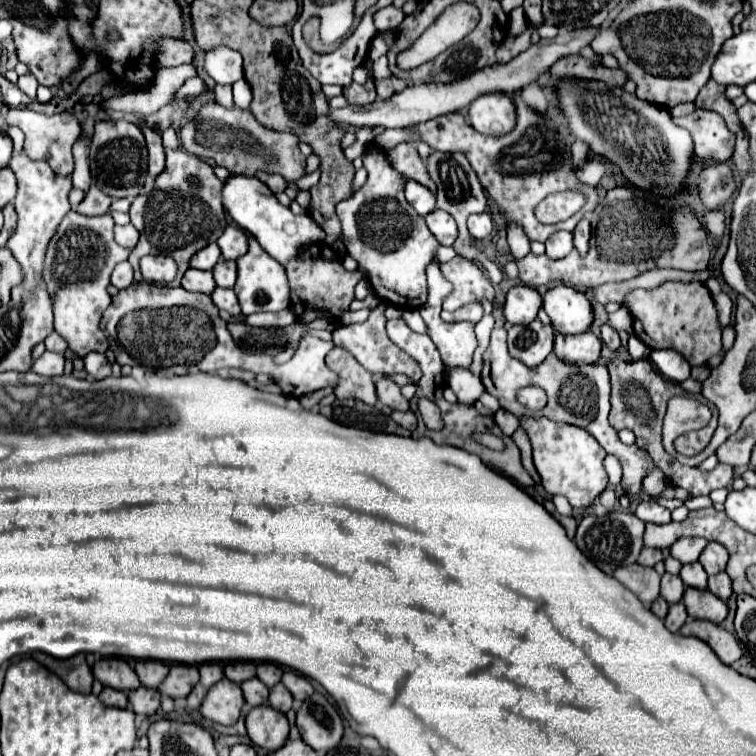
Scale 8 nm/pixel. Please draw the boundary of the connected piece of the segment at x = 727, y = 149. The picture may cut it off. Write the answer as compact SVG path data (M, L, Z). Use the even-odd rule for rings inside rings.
M698 108L696 112L674 118L674 122L692 134L696 156L708 160L708 154L716 162L728 162L734 152L734 134L726 128L724 118L718 112Z

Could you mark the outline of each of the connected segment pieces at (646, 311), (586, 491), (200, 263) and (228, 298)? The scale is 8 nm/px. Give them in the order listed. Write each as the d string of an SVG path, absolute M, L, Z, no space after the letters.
M664 282L652 290L632 290L626 296L634 320L634 334L650 348L670 348L680 352L690 366L706 364L710 356L720 354L720 324L712 294L702 282Z
M522 416L520 426L526 430L532 450L534 450L534 466L542 478L542 486L548 494L562 494L574 508L586 508L594 502L596 496L604 492L608 486L608 474L602 466L604 448L590 436L590 432L582 428L574 428L572 424L554 422L546 416L532 418Z
M208 244L206 248L202 248L202 252L194 254L194 260L190 260L190 268L198 268L198 270L212 270L218 260L220 260L222 252L218 248L218 244Z
M216 288L212 292L212 300L220 310L226 310L230 316L240 316L240 306L238 306L238 298L236 298L234 290Z

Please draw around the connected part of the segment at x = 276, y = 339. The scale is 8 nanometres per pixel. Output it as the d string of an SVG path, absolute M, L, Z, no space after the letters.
M228 322L228 330L234 338L234 342L244 352L266 352L266 354L278 354L286 348L296 348L302 332L312 326L302 326L298 322L286 326L286 328L252 328L244 322Z

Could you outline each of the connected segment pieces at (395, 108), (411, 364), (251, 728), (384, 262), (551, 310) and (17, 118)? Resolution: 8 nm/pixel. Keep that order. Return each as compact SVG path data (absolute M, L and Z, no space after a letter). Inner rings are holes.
M592 26L592 28L586 28L586 30L570 30L570 32L558 34L554 38L540 38L538 44L532 44L526 52L518 54L508 64L494 64L490 68L482 68L482 70L474 72L472 76L468 76L466 80L460 80L460 82L454 82L454 84L428 82L428 84L406 86L402 92L394 94L388 100L376 100L374 104L366 104L366 106L346 106L346 108L340 108L340 110L330 110L330 120L334 120L336 124L342 124L342 126L358 126L358 128L364 128L364 126L368 126L368 128L374 128L374 126L406 128L406 126L414 126L414 124L432 120L432 118L448 114L448 112L464 110L478 96L484 96L484 94L490 94L490 92L510 94L510 92L516 92L530 82L540 80L540 76L560 56L578 54L584 46L590 46L592 38L600 30L602 30L602 26Z
M380 302L372 312L370 312L370 318L362 324L350 324L350 326L340 326L332 332L334 336L334 344L336 346L342 346L346 348L366 370L370 370L372 374L376 376L382 376L382 374L406 374L414 384L420 380L422 372L420 372L420 366L414 358L410 358L406 352L402 352L386 334L386 316L384 316L384 310L388 308L386 302Z
M256 706L246 716L246 728L250 740L266 748L270 752L282 748L282 744L288 740L288 720L282 712L270 708L270 706Z
M368 146L362 160L368 170L366 184L336 206L336 214L342 222L344 246L366 272L366 278L378 298L400 308L420 308L428 296L424 270L436 260L438 242L428 230L424 218L418 216L406 202L406 178L390 166L384 150Z
M564 284L554 286L544 294L544 310L552 320L554 332L566 336L590 330L594 320L590 300Z
M8 110L6 122L18 126L26 134L24 150L32 160L44 160L50 164L50 168L60 174L60 176L70 176L74 170L74 160L72 160L72 144L78 140L82 134L82 126L78 118L70 112L60 112L54 116L44 116L34 110Z

